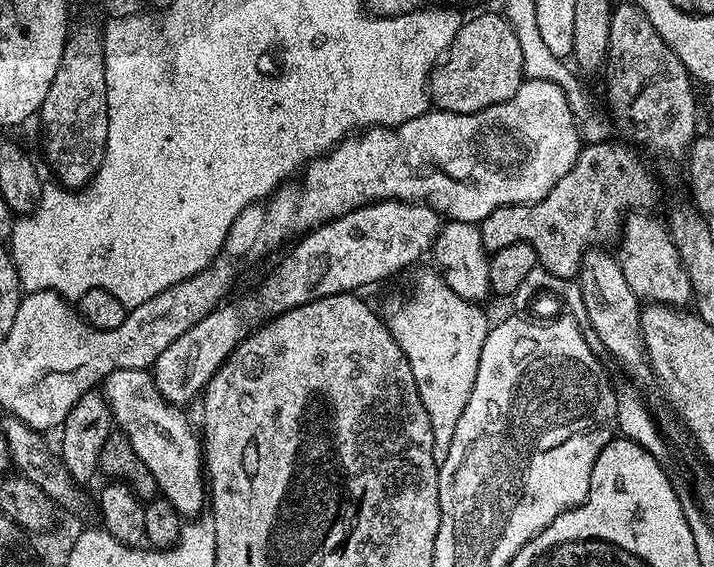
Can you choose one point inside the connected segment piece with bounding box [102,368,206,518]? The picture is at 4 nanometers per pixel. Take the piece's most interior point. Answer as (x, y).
(160, 434)

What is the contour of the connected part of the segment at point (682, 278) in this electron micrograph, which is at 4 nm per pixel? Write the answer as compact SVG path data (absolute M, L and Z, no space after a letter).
M636 210L625 215L622 221L622 231L618 236L618 241L620 240L618 259L622 274L626 278L626 286L630 286L632 293L641 301L667 304L669 306L684 306L680 304L689 303L692 300L692 287L690 286L690 278L680 261L676 244L672 240L671 231L665 225L663 228L654 217L647 216L644 212L647 211Z

